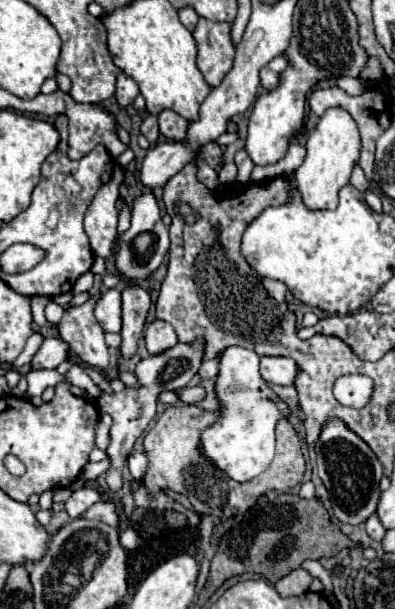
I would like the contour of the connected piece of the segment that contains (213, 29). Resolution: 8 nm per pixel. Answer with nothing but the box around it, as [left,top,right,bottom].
[193,17,235,87]

